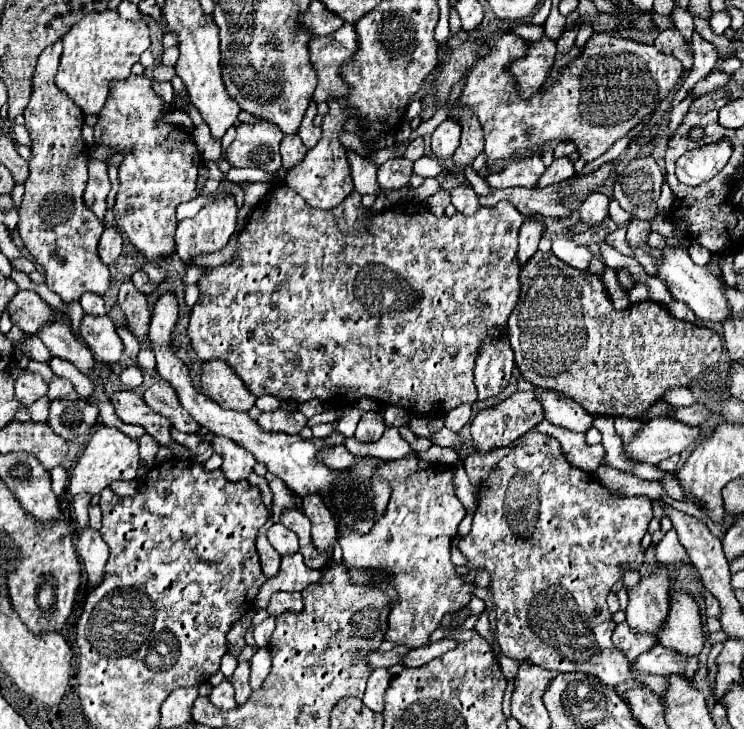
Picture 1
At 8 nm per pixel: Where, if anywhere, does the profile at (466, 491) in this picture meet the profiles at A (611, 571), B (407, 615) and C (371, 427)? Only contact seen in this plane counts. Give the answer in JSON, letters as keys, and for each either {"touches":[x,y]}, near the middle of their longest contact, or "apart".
{"A":{"touches":[476,499]},"B":{"touches":[455,492]},"C":"apart"}

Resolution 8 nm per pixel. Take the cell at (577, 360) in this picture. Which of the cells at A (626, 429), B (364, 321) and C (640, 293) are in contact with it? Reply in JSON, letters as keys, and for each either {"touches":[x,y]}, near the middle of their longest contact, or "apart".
{"A":{"touches":[627,418]},"B":{"touches":[517,299]},"C":{"touches":[640,301]}}

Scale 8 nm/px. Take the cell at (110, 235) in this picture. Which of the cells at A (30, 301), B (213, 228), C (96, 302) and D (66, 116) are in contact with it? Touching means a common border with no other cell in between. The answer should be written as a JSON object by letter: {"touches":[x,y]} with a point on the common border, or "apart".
{"A":"apart","B":"apart","C":"apart","D":{"touches":[97,249]}}

